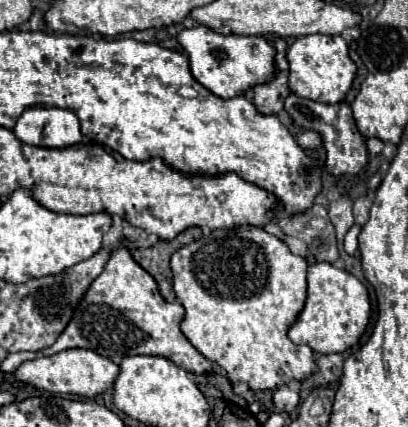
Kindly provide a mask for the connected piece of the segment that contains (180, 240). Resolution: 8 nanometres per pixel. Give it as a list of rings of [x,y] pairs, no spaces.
[[[188,228],[182,234],[178,234],[174,240],[164,242],[160,240],[158,244],[154,244],[152,248],[138,248],[134,250],[134,260],[152,274],[152,278],[158,282],[160,294],[168,300],[174,302],[176,294],[172,290],[172,270],[170,270],[170,256],[172,252],[180,250],[182,246],[194,242],[202,238],[202,230],[200,228]]]

